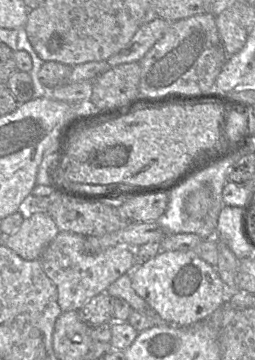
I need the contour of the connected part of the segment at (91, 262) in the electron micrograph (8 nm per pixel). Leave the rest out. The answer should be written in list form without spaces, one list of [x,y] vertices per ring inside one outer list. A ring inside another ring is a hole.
[[[59,232],[39,258],[46,276],[57,288],[58,305],[62,312],[78,311],[93,297],[135,268],[134,249],[125,246],[107,248],[97,254],[85,252],[85,237],[72,232]]]

